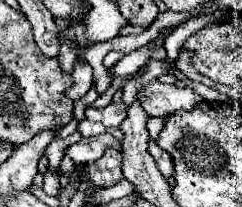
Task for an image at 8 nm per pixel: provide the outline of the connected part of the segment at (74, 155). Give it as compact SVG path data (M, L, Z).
M99 134L93 138L81 138L79 142L65 148L65 154L73 160L75 166L83 166L87 162L95 162L103 156L105 148L121 150L121 142L109 134Z

